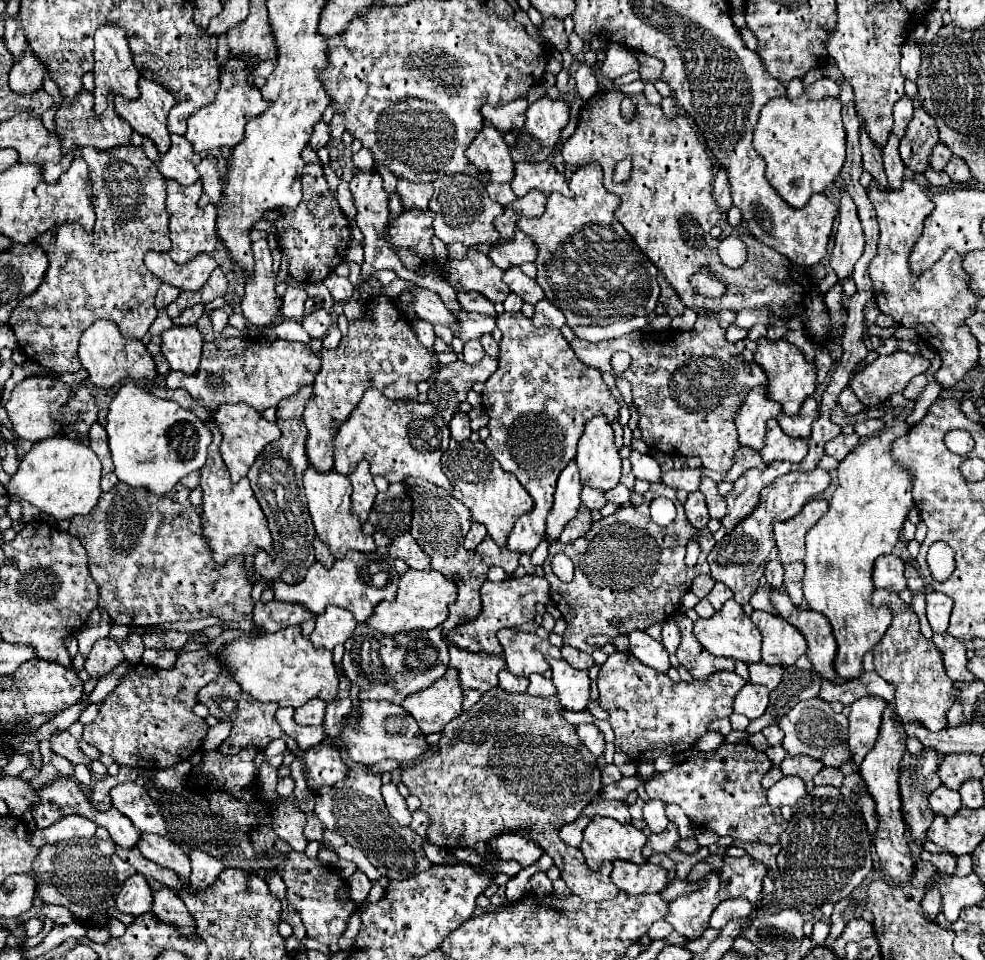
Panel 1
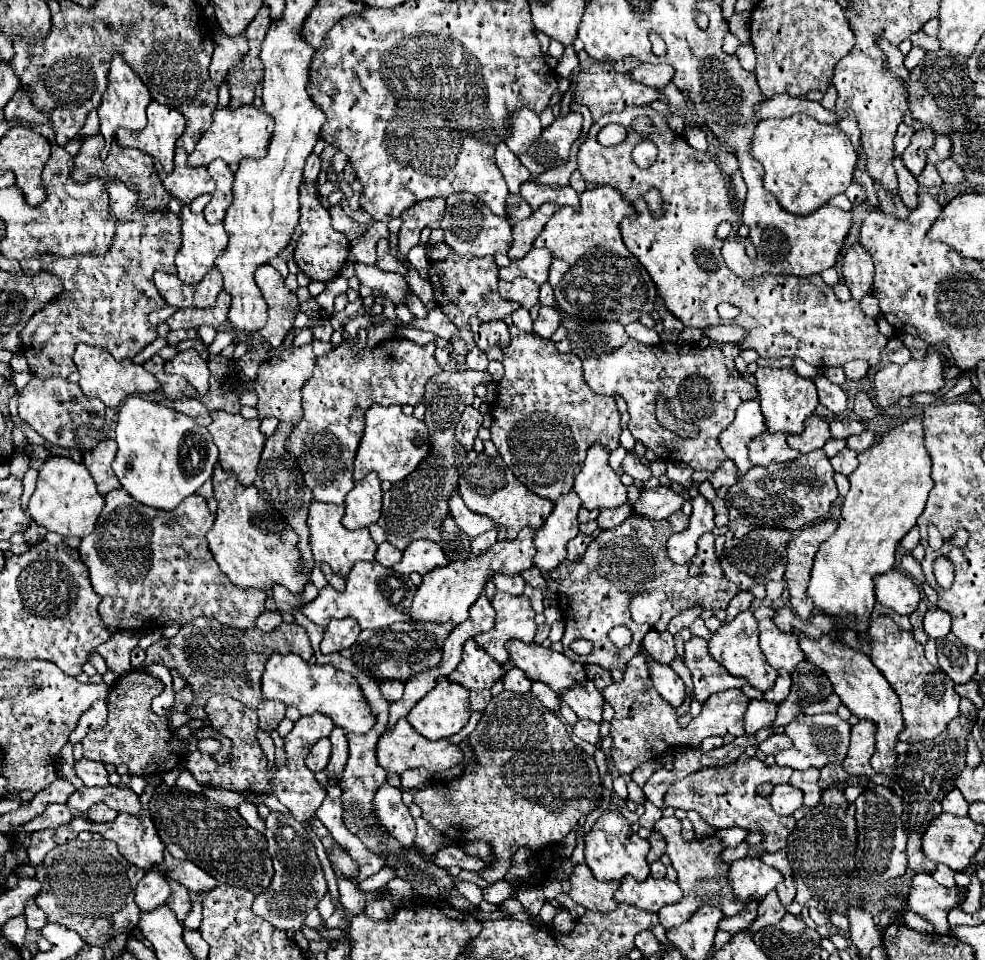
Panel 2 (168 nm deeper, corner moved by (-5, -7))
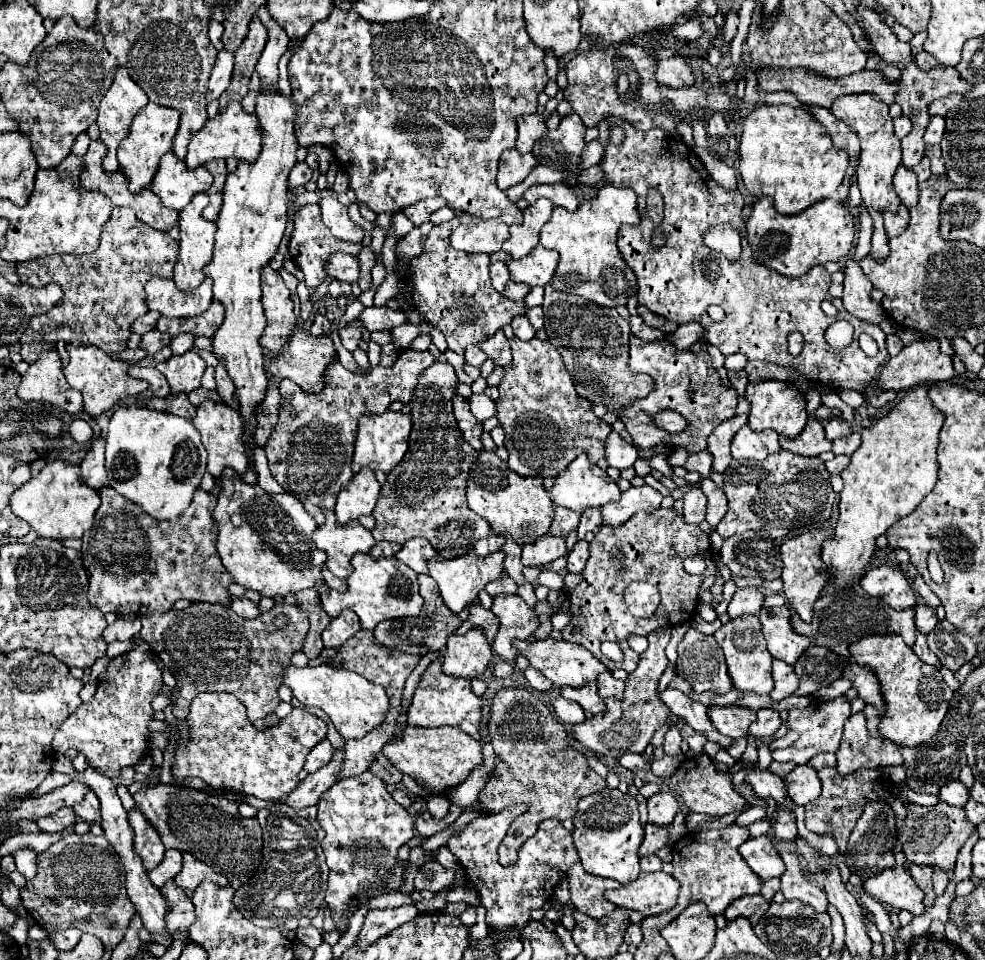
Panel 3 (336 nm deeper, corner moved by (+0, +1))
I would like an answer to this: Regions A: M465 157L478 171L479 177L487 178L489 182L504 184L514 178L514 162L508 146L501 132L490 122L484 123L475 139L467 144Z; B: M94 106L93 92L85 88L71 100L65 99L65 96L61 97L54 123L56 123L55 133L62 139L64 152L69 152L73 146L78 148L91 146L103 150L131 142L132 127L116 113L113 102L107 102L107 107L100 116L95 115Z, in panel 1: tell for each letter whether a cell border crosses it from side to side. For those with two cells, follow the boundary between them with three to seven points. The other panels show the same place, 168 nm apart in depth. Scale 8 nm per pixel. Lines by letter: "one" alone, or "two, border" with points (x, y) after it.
A: one
B: one

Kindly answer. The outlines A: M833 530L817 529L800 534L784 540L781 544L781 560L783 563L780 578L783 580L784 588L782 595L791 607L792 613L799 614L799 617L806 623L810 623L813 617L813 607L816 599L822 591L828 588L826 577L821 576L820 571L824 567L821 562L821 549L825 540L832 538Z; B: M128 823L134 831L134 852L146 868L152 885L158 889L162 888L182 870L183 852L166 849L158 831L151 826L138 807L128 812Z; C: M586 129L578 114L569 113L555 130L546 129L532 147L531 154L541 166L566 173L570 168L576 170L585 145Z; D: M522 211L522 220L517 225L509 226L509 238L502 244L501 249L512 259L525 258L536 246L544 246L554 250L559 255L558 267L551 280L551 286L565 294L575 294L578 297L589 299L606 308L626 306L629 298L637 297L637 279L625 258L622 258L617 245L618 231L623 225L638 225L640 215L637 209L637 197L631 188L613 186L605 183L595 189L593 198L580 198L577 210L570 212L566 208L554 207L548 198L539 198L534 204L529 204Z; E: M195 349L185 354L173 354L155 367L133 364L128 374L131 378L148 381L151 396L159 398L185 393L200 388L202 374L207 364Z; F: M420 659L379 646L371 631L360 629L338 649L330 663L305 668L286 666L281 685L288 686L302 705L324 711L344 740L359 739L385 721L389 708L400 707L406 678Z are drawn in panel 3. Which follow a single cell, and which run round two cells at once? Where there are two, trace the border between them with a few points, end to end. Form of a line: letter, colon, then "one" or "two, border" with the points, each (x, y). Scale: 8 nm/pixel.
A: one
B: two, border (167, 849), (157, 865), (147, 871)
C: one
D: two, border (555, 207), (548, 220), (539, 229), (539, 244)
E: two, border (155, 366), (166, 378), (171, 394)
F: two, border (330, 663), (352, 669), (369, 681), (378, 684), (385, 692), (388, 704), (391, 707)

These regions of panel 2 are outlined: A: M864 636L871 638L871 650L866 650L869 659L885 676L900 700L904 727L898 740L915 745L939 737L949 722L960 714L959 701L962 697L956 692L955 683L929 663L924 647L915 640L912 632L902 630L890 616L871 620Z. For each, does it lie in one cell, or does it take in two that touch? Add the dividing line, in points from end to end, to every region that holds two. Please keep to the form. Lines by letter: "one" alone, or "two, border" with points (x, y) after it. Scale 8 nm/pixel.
A: one

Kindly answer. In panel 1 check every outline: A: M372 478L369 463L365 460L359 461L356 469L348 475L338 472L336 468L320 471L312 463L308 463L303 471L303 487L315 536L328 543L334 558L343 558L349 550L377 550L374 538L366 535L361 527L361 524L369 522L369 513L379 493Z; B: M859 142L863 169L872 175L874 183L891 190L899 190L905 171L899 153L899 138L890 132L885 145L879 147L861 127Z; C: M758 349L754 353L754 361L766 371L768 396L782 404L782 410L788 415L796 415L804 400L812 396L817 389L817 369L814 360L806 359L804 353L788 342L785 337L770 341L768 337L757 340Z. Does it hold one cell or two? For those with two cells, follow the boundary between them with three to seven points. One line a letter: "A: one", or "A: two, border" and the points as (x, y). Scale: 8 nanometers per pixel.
A: two, border (348, 475), (352, 487), (350, 496), (351, 510), (358, 518), (360, 524)
B: two, border (880, 147), (882, 166), (889, 187)
C: one

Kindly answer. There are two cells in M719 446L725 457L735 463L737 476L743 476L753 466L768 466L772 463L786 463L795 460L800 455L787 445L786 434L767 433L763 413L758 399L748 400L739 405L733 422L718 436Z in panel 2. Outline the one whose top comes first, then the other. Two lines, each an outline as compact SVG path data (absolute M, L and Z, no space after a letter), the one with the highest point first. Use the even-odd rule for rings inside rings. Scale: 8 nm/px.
M758 399L739 405L733 422L718 436L725 457L735 463L737 476L743 476L754 465L748 457L747 443L766 431Z
M765 431L747 443L748 457L755 466L768 466L772 463L786 463L800 455L787 445L786 434L770 434Z

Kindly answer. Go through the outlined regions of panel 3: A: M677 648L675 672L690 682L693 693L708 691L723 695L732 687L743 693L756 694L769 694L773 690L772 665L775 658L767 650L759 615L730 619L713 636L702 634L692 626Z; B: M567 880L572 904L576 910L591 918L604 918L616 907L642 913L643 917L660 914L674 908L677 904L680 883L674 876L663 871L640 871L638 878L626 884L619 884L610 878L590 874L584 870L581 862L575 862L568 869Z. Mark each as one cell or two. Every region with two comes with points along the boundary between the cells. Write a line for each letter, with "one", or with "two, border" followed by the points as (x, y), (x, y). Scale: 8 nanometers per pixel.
A: two, border (713, 636), (714, 641), (722, 650), (727, 673), (733, 686)
B: two, border (620, 885), (609, 888), (603, 893), (603, 896), (616, 906)

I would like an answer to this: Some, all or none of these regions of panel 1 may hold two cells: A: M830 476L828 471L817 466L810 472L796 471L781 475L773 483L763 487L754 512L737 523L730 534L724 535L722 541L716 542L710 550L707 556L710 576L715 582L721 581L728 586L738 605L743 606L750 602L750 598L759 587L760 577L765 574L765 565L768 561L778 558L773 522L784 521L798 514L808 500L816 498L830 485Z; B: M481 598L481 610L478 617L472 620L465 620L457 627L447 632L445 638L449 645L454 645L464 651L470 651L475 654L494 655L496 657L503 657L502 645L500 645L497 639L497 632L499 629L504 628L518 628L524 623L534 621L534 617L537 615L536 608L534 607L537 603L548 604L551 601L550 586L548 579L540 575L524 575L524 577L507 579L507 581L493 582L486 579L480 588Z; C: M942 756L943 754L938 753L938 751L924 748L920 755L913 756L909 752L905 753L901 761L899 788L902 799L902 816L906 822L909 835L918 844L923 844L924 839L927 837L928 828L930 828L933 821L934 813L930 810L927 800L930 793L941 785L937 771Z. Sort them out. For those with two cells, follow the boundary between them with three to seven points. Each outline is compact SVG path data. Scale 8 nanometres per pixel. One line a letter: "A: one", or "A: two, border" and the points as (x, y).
A: one
B: one
C: one

